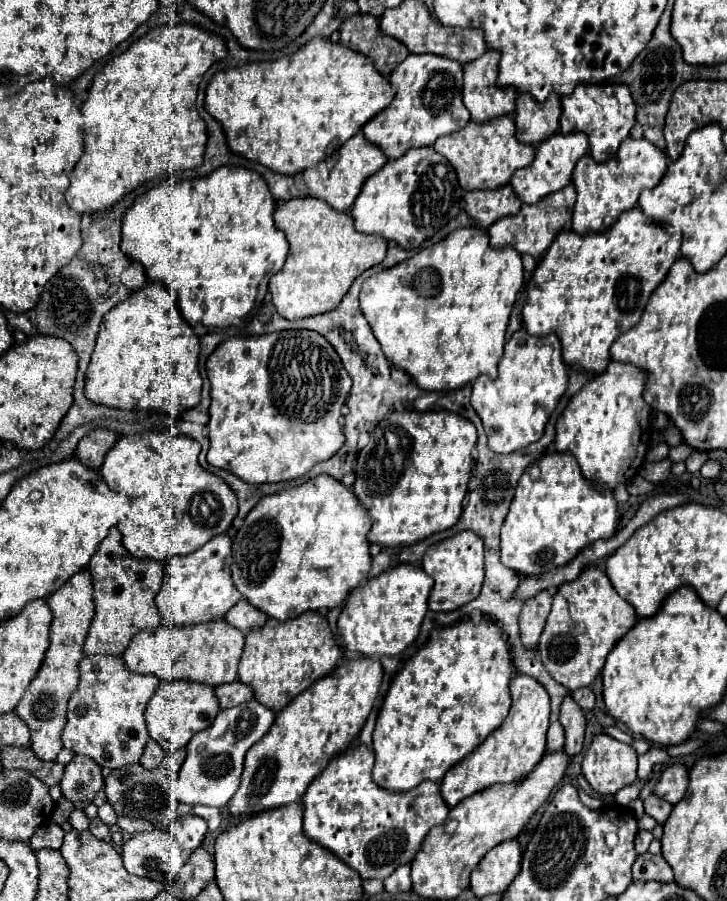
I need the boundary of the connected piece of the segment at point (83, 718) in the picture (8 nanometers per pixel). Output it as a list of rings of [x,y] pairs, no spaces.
[[[88,655],[80,661],[80,683],[68,703],[68,723],[62,743],[76,755],[94,759],[100,767],[118,769],[138,763],[148,743],[144,711],[158,687],[160,679],[152,675],[136,675],[124,669],[120,655]]]

